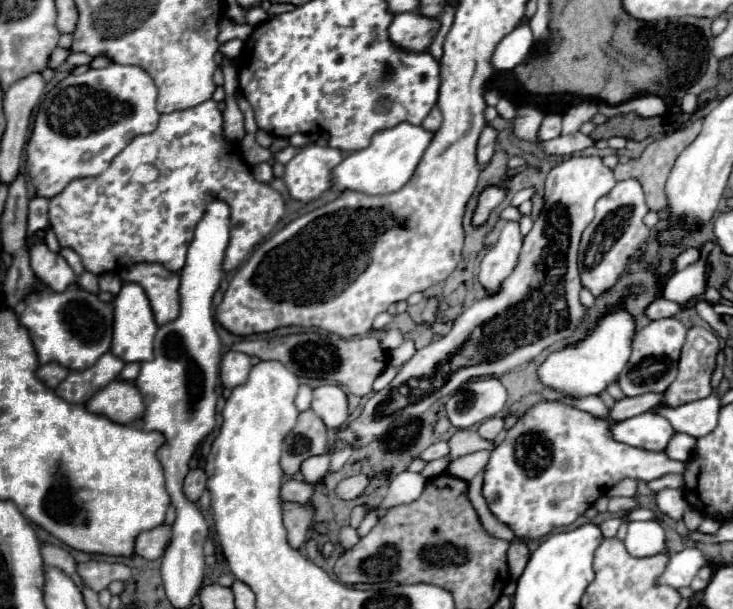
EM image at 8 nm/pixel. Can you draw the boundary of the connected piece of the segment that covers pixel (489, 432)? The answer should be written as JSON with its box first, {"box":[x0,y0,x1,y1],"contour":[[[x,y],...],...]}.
{"box":[479,418,503,440],"contour":[[[489,418],[489,420],[485,420],[481,426],[479,426],[479,436],[481,438],[485,438],[485,440],[493,440],[499,432],[503,430],[503,420],[501,418]]]}

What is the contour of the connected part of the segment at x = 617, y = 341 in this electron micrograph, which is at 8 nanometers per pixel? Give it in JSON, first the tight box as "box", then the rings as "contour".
{"box":[539,312,635,396],"contour":[[[613,312],[599,320],[597,328],[577,346],[553,352],[539,368],[539,378],[553,390],[563,390],[569,396],[595,396],[609,384],[617,382],[623,364],[631,354],[631,340],[635,334],[633,318],[627,312]]]}

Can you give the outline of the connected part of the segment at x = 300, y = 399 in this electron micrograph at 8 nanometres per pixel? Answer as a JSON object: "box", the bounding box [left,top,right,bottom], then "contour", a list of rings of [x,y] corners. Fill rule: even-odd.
{"box":[297,384,311,412],"contour":[[[303,384],[299,388],[299,394],[297,394],[297,410],[305,412],[309,408],[311,408],[311,388],[307,384]]]}

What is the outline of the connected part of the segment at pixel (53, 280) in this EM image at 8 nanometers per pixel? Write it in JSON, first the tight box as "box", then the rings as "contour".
{"box":[31,244,77,292],"contour":[[[47,244],[31,246],[31,268],[39,282],[47,286],[51,292],[65,292],[69,286],[77,282],[77,276],[65,262],[61,254],[53,254]]]}

